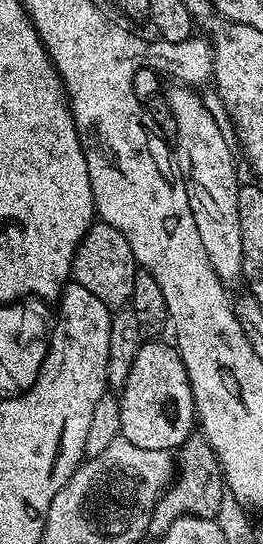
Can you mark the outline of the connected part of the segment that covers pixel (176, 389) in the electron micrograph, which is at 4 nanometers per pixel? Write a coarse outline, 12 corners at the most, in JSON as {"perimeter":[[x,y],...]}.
{"perimeter":[[146,339],[120,390],[121,440],[176,451],[196,429],[173,344]]}

